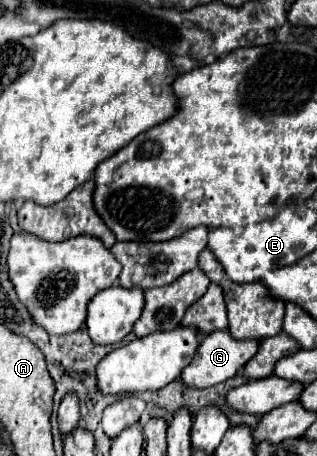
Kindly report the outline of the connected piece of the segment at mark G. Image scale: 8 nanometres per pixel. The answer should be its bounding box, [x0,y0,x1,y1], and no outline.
[180,330,258,388]

